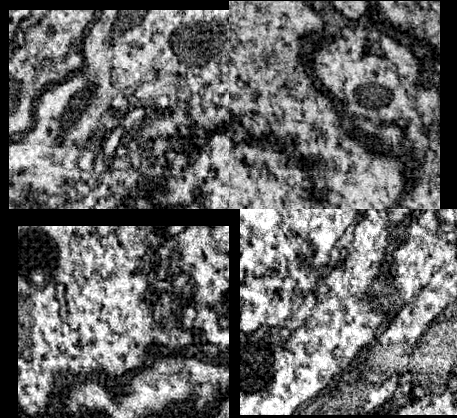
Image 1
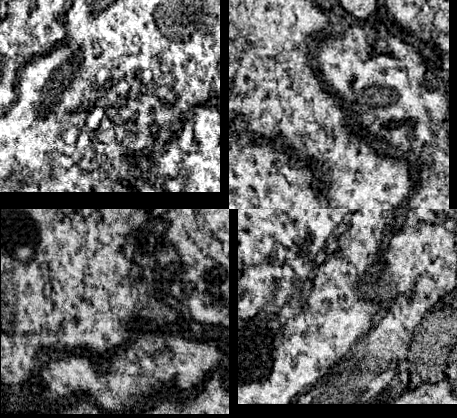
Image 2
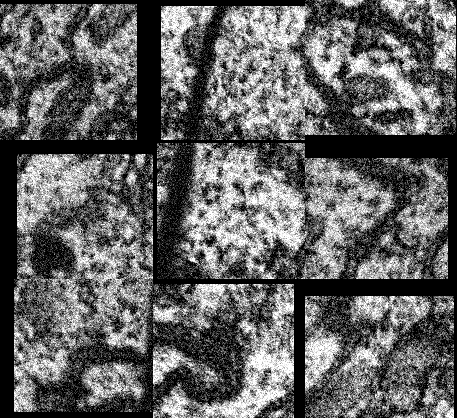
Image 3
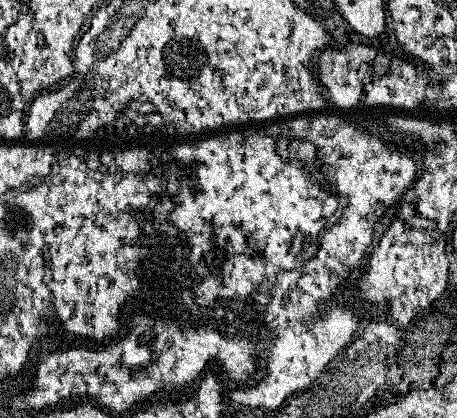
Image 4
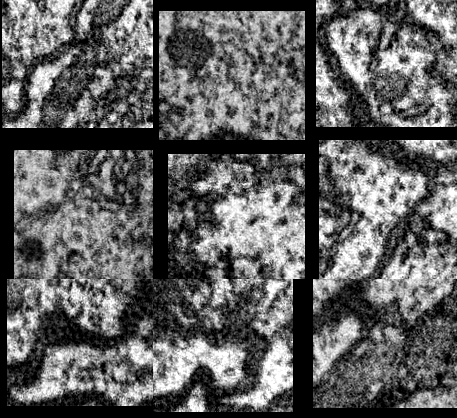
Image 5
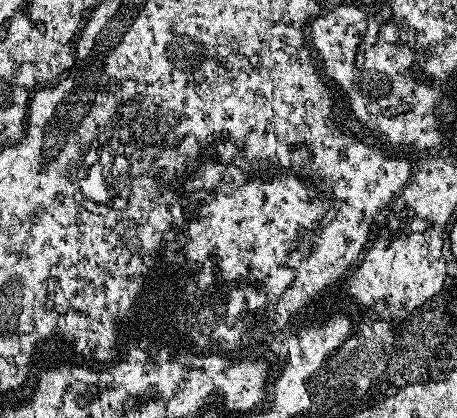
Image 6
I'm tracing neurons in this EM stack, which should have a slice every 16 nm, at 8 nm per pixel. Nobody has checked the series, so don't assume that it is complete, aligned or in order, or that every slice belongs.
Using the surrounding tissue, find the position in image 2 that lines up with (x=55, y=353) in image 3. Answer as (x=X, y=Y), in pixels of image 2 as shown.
(x=17, y=349)

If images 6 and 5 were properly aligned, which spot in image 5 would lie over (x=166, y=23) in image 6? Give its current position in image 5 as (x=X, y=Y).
(x=169, y=19)

